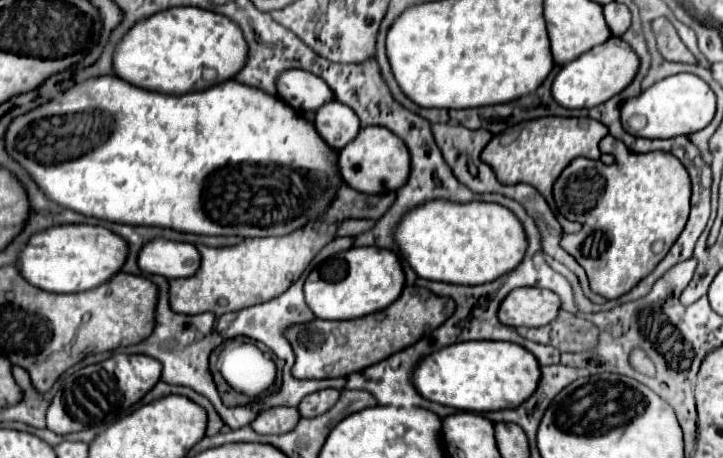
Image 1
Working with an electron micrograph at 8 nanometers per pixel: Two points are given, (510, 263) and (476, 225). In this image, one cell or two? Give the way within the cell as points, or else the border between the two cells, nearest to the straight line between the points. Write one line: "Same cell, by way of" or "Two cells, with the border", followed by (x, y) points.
Same cell, by way of (488, 244)

